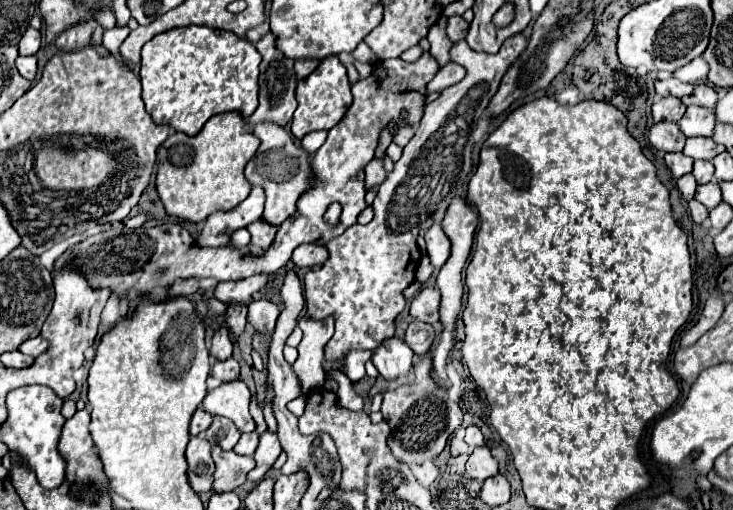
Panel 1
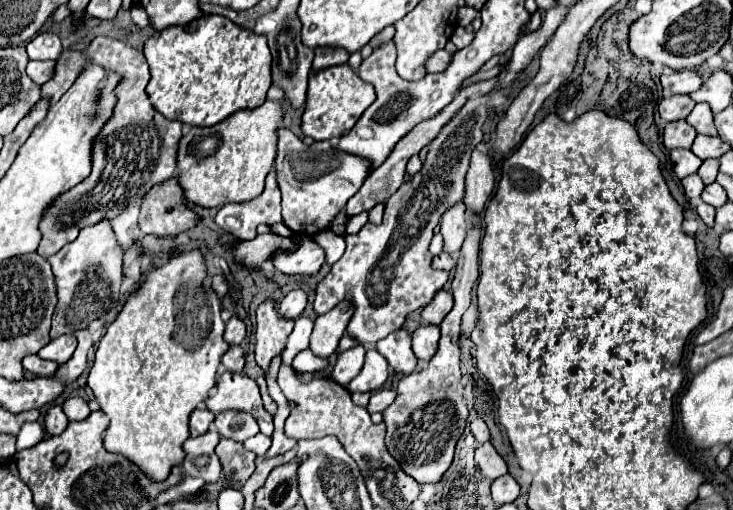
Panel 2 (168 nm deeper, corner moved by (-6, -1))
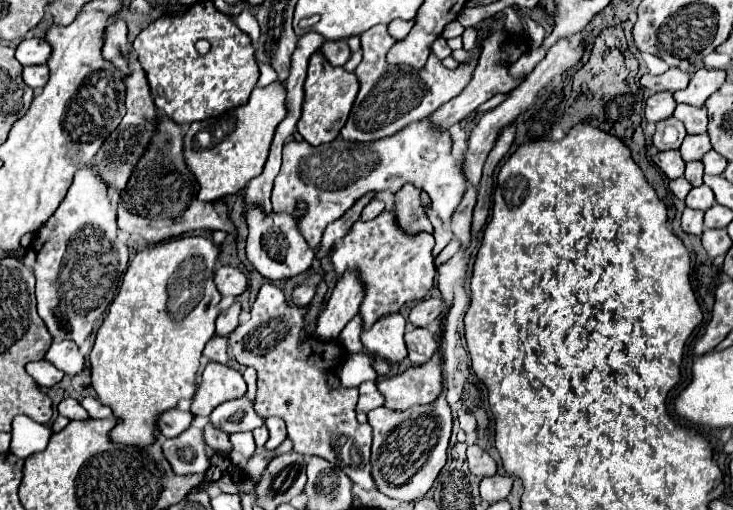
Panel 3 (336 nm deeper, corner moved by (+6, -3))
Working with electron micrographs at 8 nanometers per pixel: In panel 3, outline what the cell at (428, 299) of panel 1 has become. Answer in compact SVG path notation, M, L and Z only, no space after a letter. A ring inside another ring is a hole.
M426 298L422 302L418 302L412 312L410 312L410 322L414 326L430 326L436 322L436 318L442 314L442 308L444 308L444 300L442 298Z

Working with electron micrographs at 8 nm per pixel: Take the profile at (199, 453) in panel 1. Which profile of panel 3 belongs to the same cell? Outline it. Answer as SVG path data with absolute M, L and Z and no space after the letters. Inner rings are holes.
M194 426L172 440L164 440L162 450L176 474L204 476L208 470L208 456L206 456L202 430Z

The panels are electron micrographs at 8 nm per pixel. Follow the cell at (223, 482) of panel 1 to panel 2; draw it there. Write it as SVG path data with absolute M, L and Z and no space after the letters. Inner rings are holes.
M222 438L216 446L216 454L222 462L228 480L246 480L254 472L254 454L248 452L240 442Z

